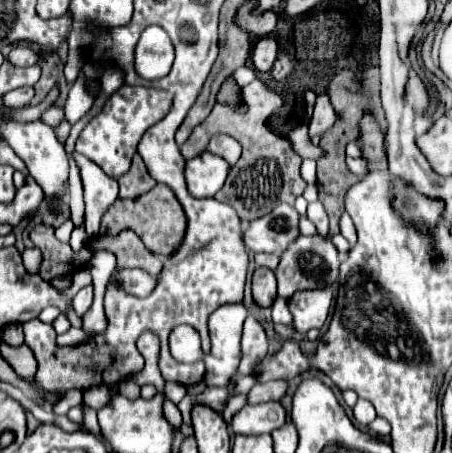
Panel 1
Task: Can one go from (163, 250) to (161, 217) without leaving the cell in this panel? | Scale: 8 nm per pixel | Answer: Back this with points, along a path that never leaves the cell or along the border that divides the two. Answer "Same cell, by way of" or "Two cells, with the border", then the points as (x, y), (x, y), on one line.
Same cell, by way of (163, 234)

